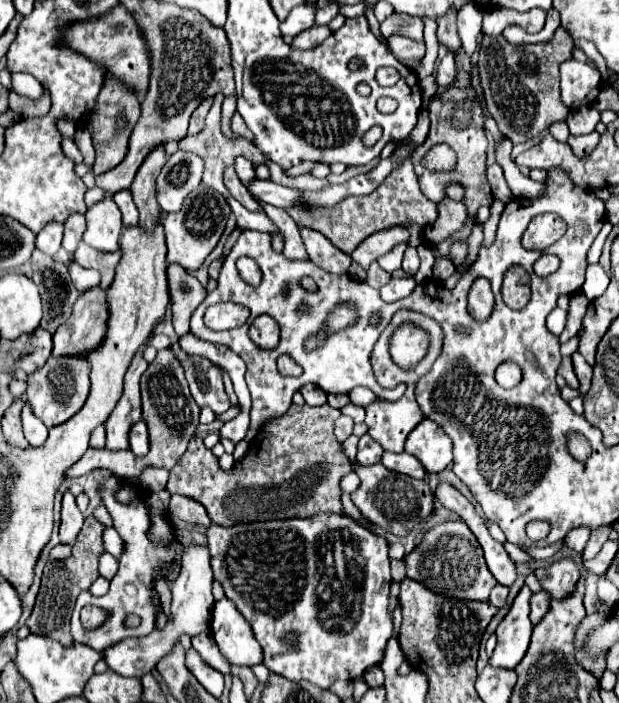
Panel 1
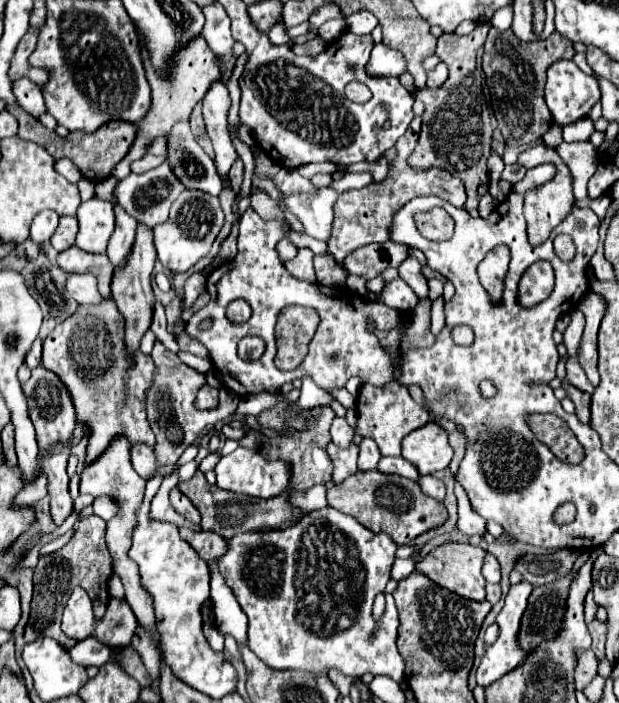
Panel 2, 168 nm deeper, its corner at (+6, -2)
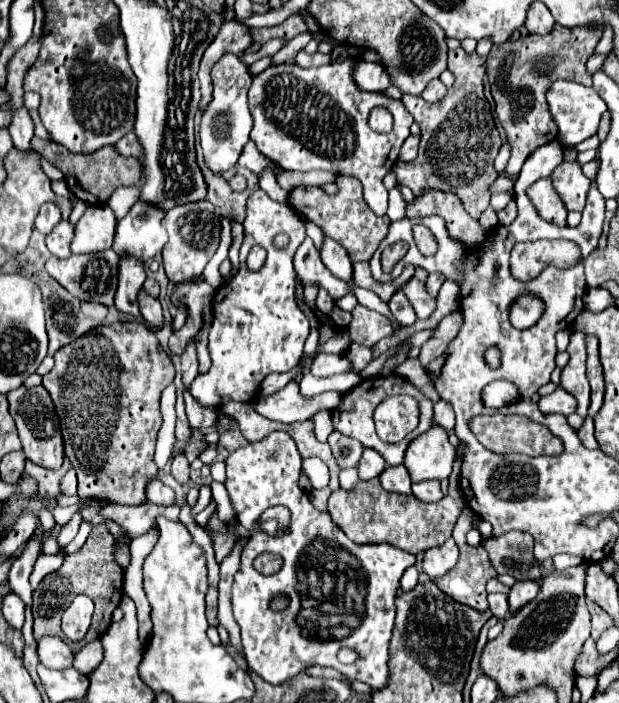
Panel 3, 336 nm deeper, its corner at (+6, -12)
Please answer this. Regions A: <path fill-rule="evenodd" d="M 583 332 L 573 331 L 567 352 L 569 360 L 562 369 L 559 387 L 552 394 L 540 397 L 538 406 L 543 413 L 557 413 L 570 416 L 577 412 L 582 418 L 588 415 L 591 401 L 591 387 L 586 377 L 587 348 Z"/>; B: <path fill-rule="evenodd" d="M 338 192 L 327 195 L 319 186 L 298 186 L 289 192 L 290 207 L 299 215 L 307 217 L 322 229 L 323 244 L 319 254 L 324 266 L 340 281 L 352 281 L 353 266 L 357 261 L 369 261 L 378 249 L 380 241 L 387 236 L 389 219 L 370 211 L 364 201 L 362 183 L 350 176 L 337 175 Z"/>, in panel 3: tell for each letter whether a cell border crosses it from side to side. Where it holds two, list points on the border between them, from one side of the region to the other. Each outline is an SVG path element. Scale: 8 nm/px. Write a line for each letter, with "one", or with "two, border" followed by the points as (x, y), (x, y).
A: two, border (559, 387), (567, 391), (576, 400), (576, 411)
B: two, border (323, 235), (325, 234), (335, 239), (345, 249), (347, 256), (352, 262)

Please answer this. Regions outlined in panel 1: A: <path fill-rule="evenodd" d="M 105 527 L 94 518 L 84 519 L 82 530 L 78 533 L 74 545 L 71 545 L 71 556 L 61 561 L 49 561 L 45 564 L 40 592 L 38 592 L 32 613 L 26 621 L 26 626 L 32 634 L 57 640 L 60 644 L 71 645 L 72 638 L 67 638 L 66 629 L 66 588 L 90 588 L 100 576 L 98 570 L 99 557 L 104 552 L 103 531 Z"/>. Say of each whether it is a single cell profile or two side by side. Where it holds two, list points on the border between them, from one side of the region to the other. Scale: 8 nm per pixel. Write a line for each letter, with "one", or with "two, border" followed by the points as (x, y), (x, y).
A: one

